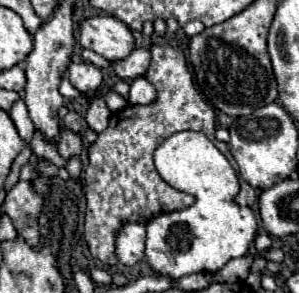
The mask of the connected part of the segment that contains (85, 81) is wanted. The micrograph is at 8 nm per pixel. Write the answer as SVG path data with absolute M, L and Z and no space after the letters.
M71 63L67 67L67 75L69 81L85 95L85 97L93 97L101 85L101 71L99 67L95 67L93 63Z

